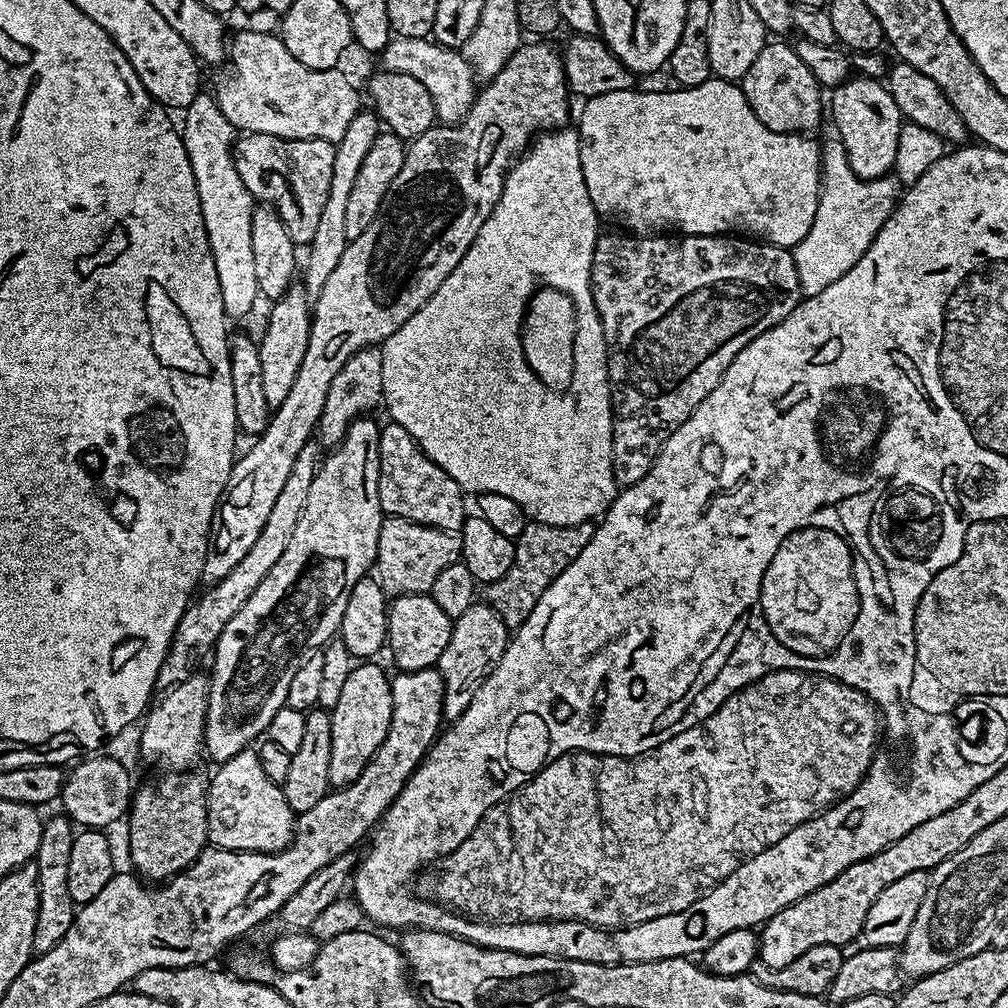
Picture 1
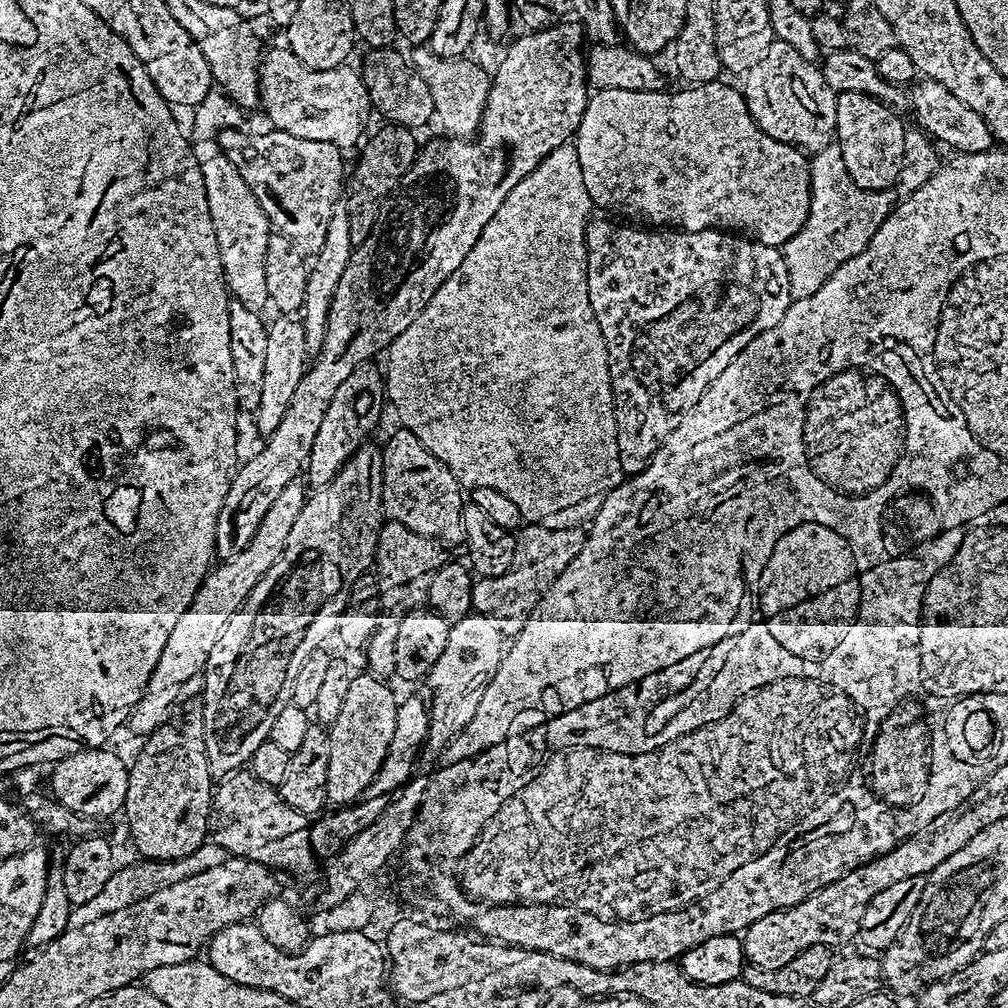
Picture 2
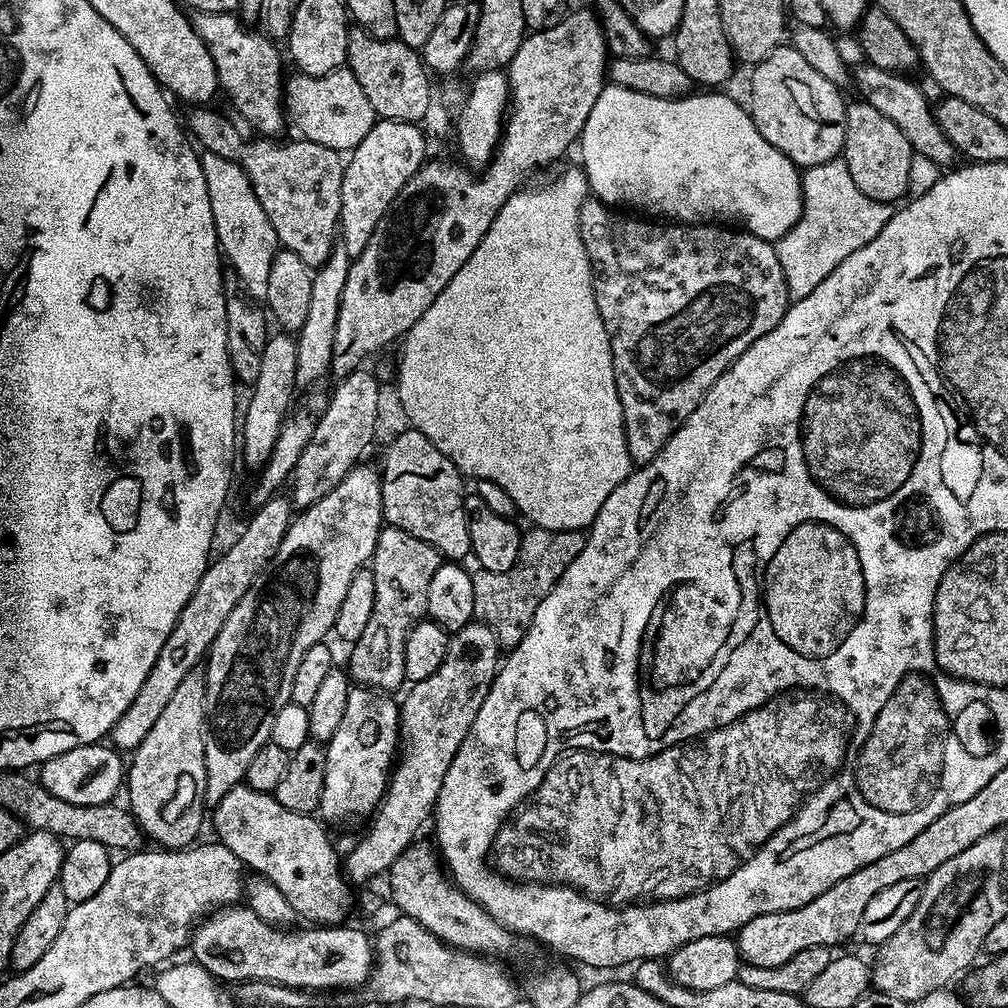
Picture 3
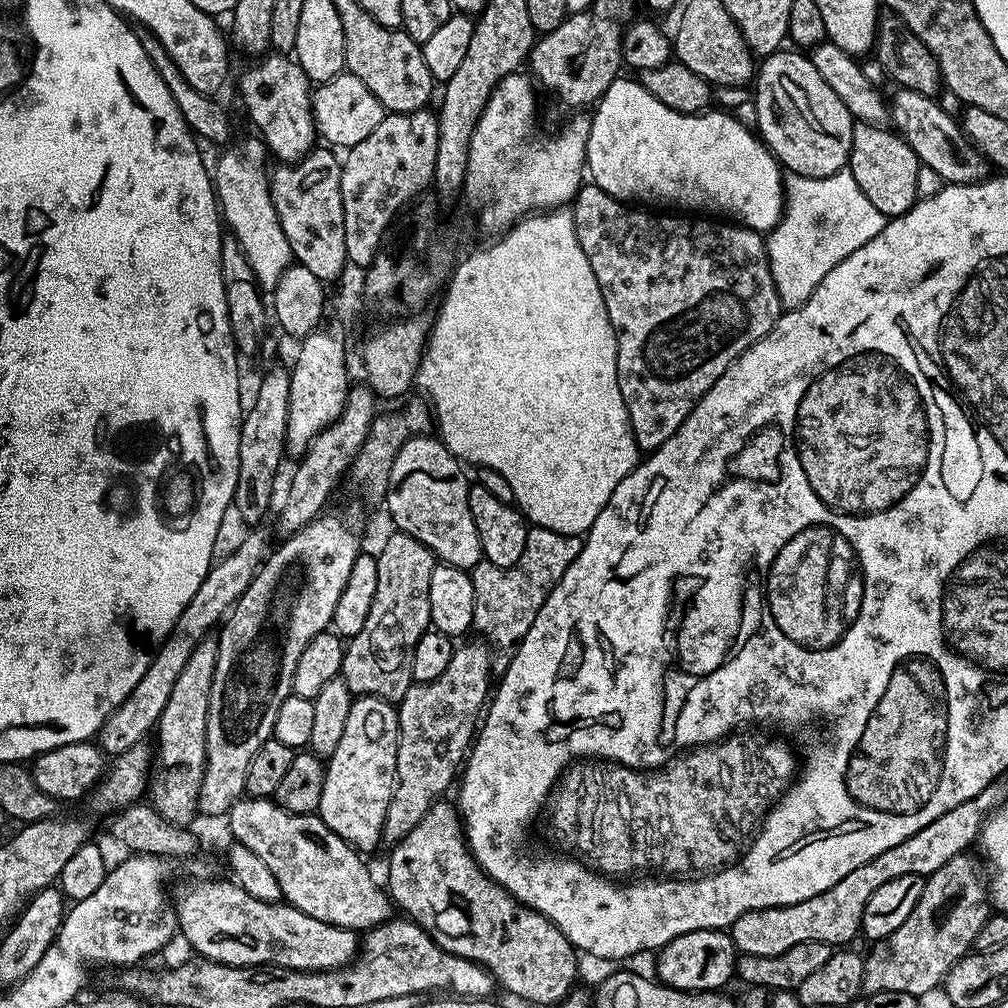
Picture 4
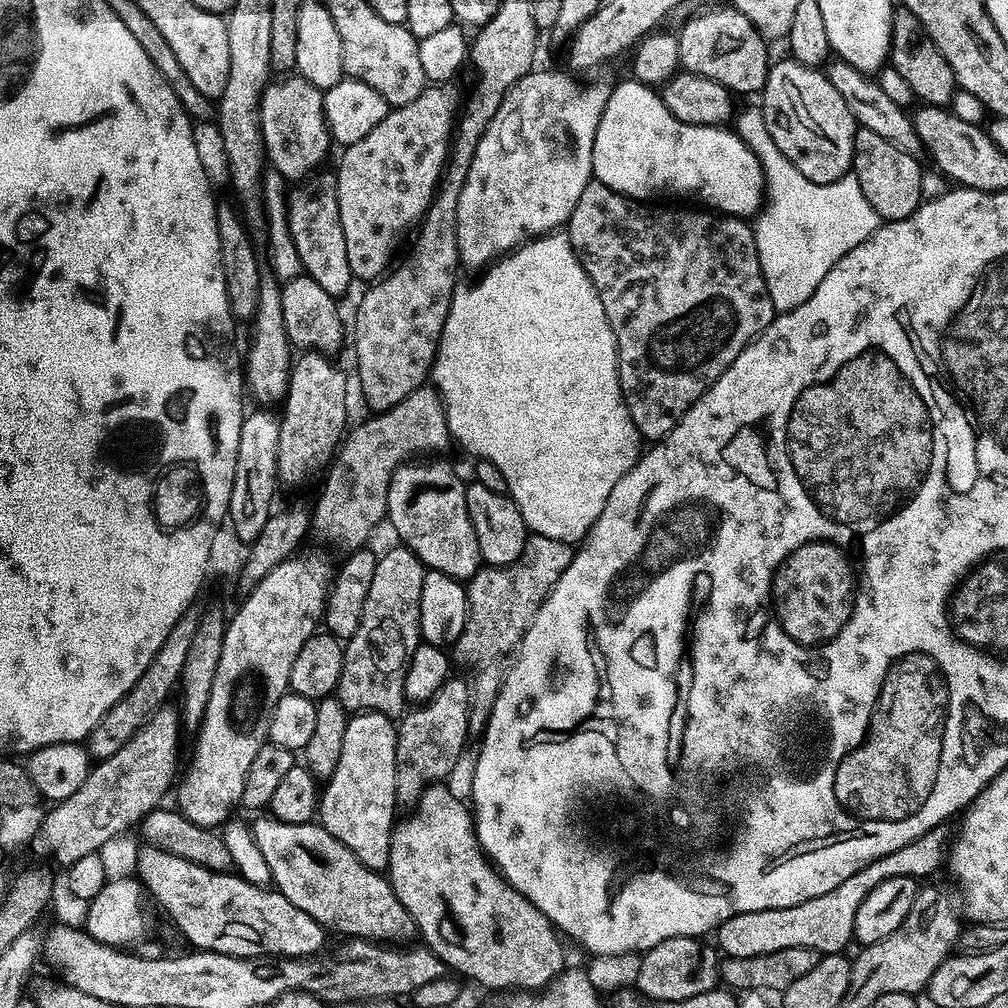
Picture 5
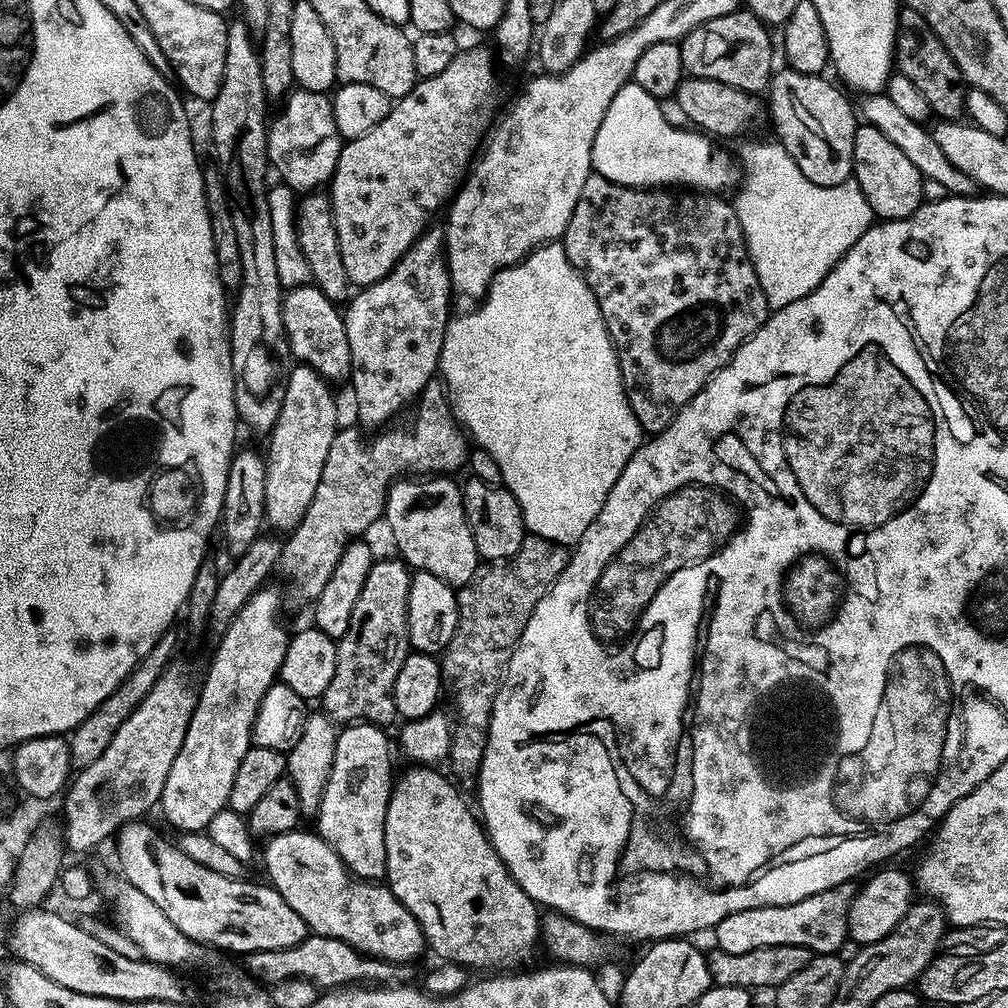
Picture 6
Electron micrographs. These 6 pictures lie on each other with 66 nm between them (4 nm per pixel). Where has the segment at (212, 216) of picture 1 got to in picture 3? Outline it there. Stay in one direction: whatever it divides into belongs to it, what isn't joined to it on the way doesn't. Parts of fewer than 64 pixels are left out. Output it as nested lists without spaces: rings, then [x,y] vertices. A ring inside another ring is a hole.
[[[204,152],[200,156],[200,165],[206,178],[206,190],[210,194],[210,210],[214,214],[214,230],[223,259],[232,263],[237,278],[248,287],[249,297],[264,298],[272,258],[278,251],[274,226],[270,226],[270,218],[266,218],[266,210],[262,210],[262,202],[258,202],[250,178],[236,161]]]

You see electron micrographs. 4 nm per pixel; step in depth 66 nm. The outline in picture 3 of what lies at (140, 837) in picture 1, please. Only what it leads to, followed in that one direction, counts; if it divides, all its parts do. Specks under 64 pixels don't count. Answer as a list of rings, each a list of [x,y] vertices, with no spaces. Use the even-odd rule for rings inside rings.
[[[197,666],[193,672],[182,678],[182,683],[174,690],[170,703],[162,710],[158,722],[142,738],[142,742],[131,753],[132,764],[126,768],[126,792],[128,788],[127,807],[132,817],[140,825],[145,837],[153,840],[153,845],[164,850],[183,850],[197,843],[196,835],[200,827],[206,824],[204,804],[206,805],[206,758],[204,757],[204,734],[206,731],[206,682],[205,669]]]

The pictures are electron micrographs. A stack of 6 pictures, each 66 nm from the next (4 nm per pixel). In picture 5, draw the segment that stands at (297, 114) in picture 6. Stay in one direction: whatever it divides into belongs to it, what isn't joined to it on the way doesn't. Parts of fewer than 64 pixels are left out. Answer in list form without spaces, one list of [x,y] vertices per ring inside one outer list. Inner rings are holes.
[[[288,74],[285,80],[273,79],[260,94],[260,137],[264,139],[266,160],[288,182],[296,182],[319,169],[328,152],[330,133],[324,123],[324,92],[299,74]]]

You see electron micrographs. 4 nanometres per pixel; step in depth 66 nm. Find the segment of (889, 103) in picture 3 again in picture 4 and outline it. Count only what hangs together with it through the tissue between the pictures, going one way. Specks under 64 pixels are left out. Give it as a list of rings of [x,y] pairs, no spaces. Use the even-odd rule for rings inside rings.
[[[897,87],[897,91],[890,96],[890,120],[894,125],[895,131],[899,132],[900,137],[904,139],[910,146],[910,150],[914,150],[914,154],[920,159],[921,164],[930,166],[930,170],[934,170],[948,184],[970,184],[977,180],[985,179],[989,175],[990,165],[984,159],[984,155],[979,152],[976,147],[968,140],[967,134],[964,132],[961,121],[956,120],[939,104],[939,99],[927,96],[926,94],[918,94],[918,90],[910,88]]]

